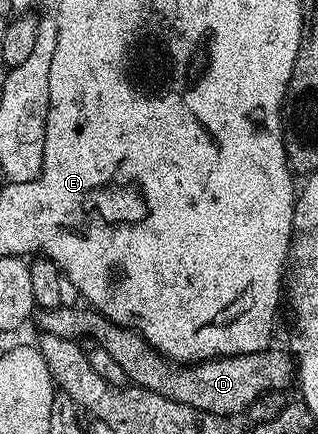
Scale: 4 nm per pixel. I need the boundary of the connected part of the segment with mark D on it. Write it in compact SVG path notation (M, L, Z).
M82 304L76 306L61 305L47 310L35 309L32 322L38 325L37 329L44 334L75 340L91 337L98 348L104 349L116 360L117 364L120 364L124 376L133 385L142 386L144 389L156 392L168 400L176 400L180 404L188 404L192 408L212 412L221 418L238 416L234 414L245 415L247 408L252 404L252 400L256 400L273 390L279 392L289 391L289 386L292 386L296 378L296 363L285 349L282 349L282 351L267 348L251 354L232 354L229 358L210 358L207 362L195 362L193 364L172 362L156 348L152 348L152 344L148 344L148 340L144 340L144 336L139 334L138 331L129 330L127 326L116 324L112 320L108 320L99 310L87 308Z

